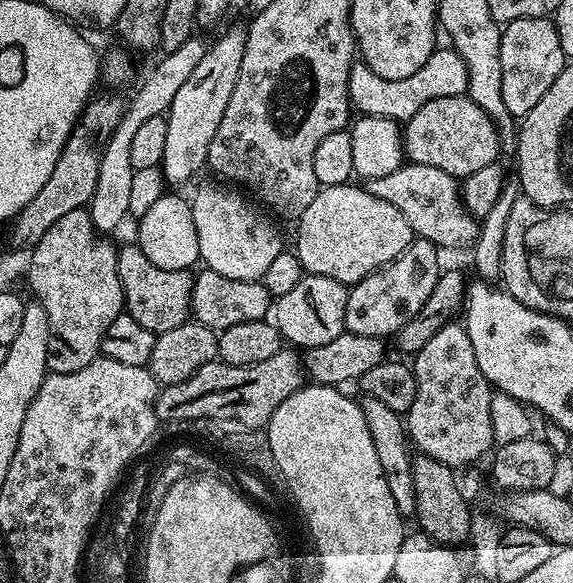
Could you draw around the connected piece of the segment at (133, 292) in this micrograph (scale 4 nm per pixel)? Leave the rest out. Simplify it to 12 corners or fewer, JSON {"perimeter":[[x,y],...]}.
{"perimeter":[[120,245],[126,313],[169,332],[189,320],[191,270],[157,268]]}

